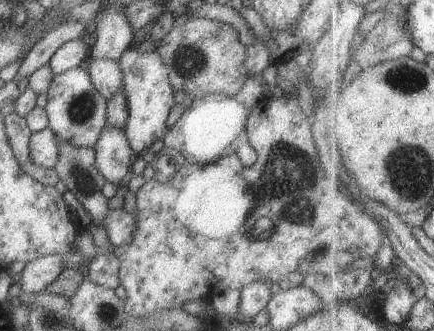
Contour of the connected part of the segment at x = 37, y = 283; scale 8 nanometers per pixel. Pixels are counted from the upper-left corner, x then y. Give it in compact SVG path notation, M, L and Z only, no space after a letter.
M59 254L28 261L21 272L23 291L37 293L47 289L64 269L64 257Z

